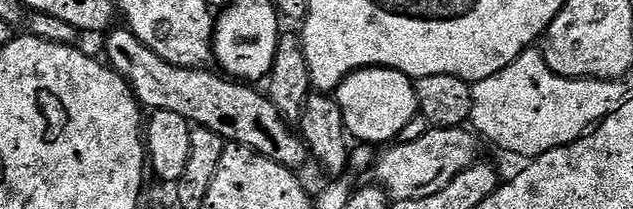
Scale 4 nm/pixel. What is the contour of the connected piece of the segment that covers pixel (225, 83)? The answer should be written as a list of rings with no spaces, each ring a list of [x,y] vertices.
[[[118,27],[105,33],[104,60],[116,74],[125,78],[143,109],[155,112],[172,110],[172,114],[180,114],[180,118],[189,120],[191,125],[207,128],[231,144],[243,144],[245,148],[291,170],[299,170],[311,163],[310,149],[301,135],[277,112],[266,94],[254,89],[257,87],[206,68],[172,66],[164,62],[160,54],[152,54],[152,50],[140,43],[129,28]]]

